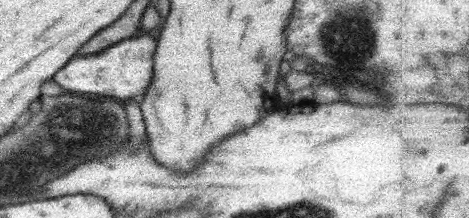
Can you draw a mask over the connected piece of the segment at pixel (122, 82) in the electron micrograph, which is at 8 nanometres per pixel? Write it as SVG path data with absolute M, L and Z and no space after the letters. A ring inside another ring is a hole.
M147 33L117 41L99 53L78 56L74 55L65 65L62 65L52 80L70 92L88 92L108 98L128 100L141 97L152 80L153 54L156 40Z

